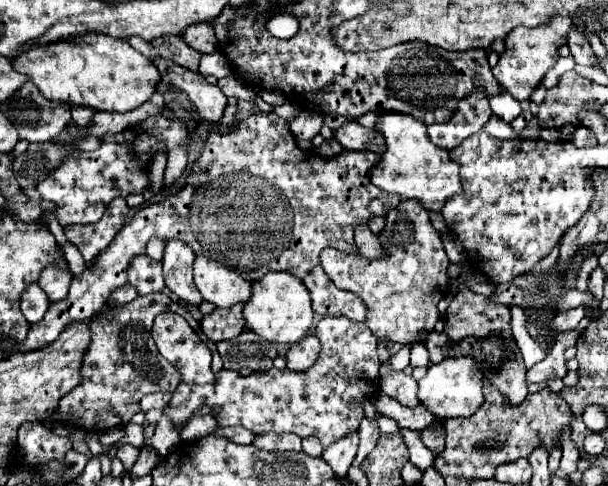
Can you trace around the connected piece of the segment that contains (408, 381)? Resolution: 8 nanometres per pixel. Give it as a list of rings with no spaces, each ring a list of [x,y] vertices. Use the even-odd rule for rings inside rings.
[[[389,373],[381,379],[381,395],[389,395],[407,407],[419,405],[417,381],[405,373]]]

